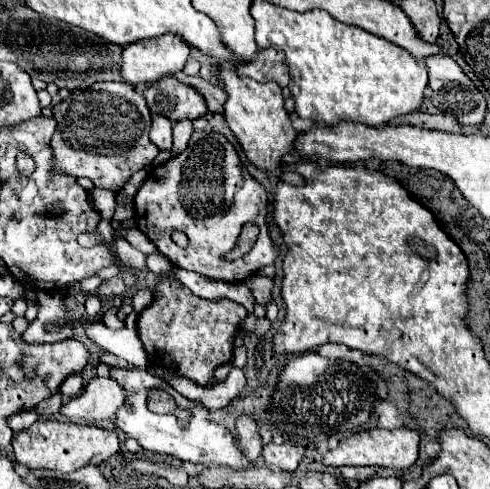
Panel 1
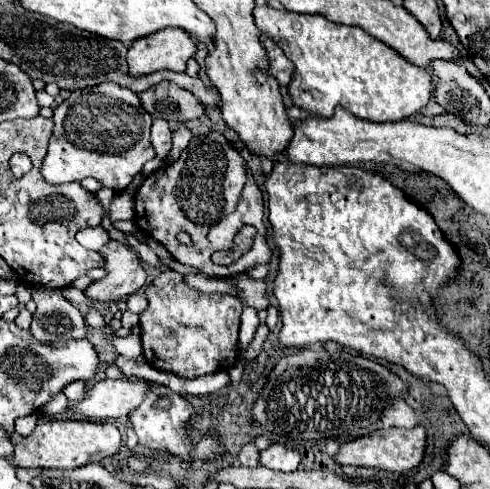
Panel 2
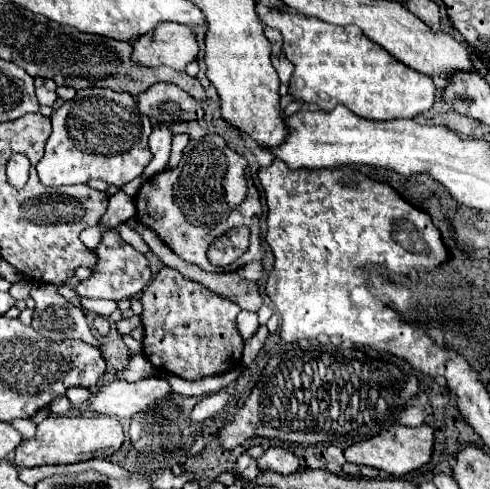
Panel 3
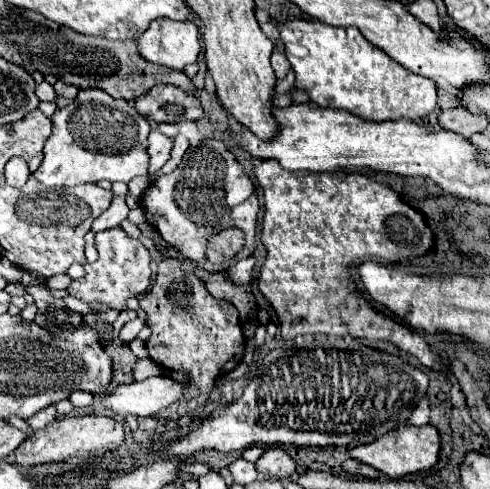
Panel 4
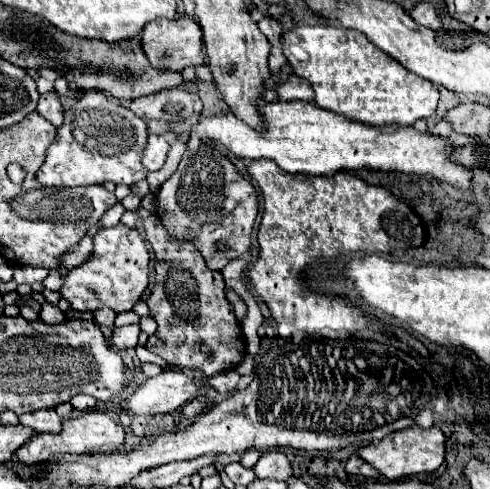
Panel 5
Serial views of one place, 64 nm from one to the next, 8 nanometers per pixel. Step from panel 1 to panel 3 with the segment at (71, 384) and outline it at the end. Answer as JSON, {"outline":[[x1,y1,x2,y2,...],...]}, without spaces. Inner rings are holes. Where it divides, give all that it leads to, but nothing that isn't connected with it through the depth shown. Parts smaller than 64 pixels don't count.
{"outline":[[70,388,68,392,66,392,66,398,74,404,74,406,84,406,88,400,90,400,90,390,86,390,86,388]]}

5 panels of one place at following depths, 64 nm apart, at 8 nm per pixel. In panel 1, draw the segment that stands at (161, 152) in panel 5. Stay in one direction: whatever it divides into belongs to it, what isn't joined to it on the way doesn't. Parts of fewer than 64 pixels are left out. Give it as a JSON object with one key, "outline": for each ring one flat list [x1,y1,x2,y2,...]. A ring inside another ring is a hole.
{"outline":[[154,116,150,130,150,140,158,146,160,152,172,148,172,124,164,116]]}

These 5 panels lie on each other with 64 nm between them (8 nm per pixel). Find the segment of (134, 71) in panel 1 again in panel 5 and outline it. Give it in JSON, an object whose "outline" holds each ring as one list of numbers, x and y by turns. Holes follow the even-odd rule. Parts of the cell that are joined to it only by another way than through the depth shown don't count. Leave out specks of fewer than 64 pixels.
{"outline":[[180,16,174,20,168,20,168,18,152,20,142,30,142,48,144,48,144,54,148,56,150,64,156,70,182,72,188,66,196,68,204,62,204,58,202,58,202,28,190,16]]}

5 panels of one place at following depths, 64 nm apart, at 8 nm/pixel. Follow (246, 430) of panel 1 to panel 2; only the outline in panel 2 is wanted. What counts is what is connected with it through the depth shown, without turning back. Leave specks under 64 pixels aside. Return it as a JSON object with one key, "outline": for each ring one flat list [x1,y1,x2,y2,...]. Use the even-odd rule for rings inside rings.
{"outline":[[246,444,240,454,238,454,238,462,240,466,246,466,246,468,256,468,258,466,258,450,254,444]]}

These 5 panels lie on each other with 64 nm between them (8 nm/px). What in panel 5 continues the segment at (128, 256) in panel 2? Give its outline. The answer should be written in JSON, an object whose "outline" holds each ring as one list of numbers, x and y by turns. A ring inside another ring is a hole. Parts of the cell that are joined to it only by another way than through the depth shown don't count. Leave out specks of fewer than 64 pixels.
{"outline":[[124,224,100,228,94,236,92,258,62,278,62,288,58,290,60,298,68,300,70,308,78,312,94,312,104,306,112,308,114,312,134,310,134,304,142,300,142,294,150,284,148,262,150,254,138,230]]}

